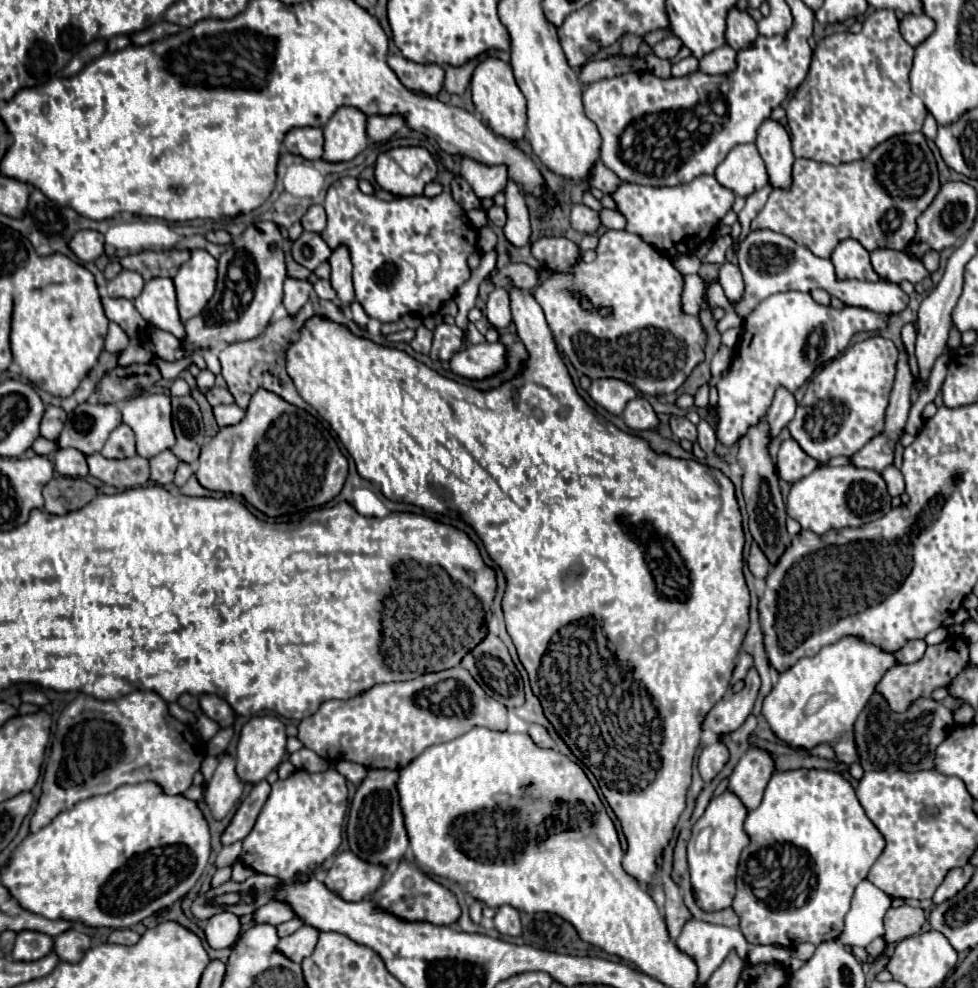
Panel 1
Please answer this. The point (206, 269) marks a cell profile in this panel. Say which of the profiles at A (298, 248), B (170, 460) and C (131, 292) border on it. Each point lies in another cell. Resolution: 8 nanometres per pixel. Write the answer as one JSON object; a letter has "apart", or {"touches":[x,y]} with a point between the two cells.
{"A":"apart","B":"apart","C":"apart"}

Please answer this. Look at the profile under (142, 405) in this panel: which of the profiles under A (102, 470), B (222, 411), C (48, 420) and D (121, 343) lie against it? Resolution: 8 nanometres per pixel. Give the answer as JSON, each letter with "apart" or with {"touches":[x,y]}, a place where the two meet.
{"A":{"touches":[142,456]},"B":"apart","C":"apart","D":"apart"}

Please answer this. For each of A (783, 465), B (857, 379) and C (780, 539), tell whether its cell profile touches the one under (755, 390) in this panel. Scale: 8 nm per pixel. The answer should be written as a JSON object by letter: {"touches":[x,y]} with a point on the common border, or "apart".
{"A":"apart","B":{"touches":[826,363]},"C":{"touches":[749,427]}}

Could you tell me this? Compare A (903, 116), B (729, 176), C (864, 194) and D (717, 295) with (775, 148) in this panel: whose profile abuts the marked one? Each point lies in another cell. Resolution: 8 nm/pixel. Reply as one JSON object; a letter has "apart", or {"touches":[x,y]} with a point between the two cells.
{"A":{"touches":[790,140]},"B":{"touches":[763,160]},"C":{"touches":[790,177]},"D":"apart"}

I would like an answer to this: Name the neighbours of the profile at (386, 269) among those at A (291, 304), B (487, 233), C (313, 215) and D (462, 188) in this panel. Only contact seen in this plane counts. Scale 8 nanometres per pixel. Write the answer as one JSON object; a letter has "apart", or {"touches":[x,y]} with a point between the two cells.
{"A":"apart","B":{"touches":[477,241]},"C":{"touches":[326,217]},"D":{"touches":[457,201]}}

